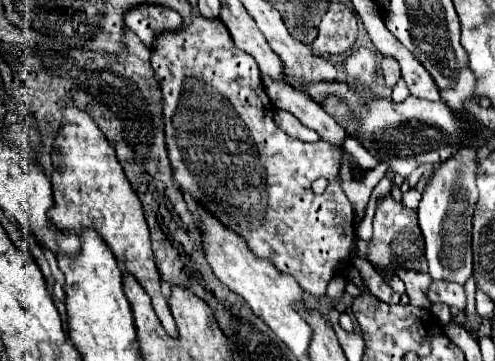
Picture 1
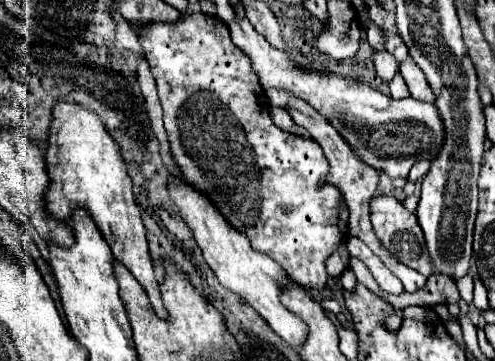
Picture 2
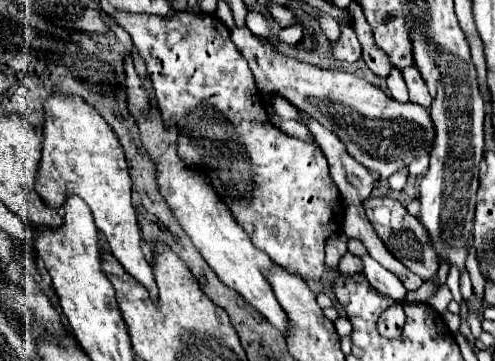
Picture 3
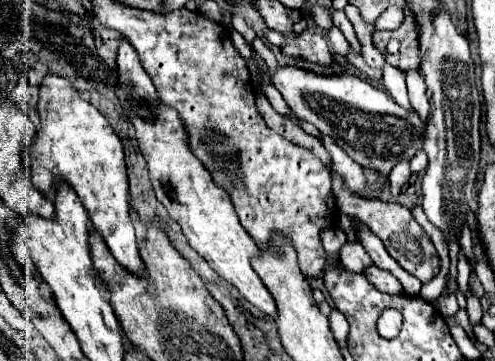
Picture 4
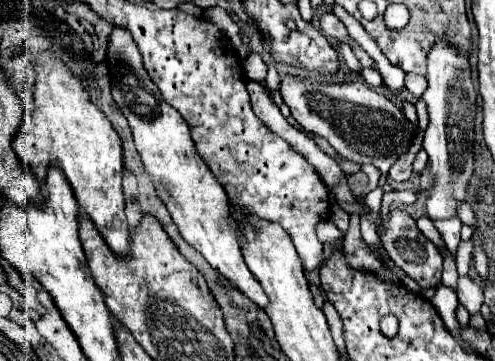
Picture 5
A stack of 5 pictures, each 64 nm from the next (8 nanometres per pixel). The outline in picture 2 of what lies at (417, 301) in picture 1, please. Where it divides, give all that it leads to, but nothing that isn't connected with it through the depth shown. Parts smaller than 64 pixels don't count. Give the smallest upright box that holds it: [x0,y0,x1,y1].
[266,88,428,292]

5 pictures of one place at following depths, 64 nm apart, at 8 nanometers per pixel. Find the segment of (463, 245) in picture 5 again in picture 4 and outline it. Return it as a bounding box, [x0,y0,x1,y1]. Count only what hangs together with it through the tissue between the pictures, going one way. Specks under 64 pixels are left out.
[458,252,470,294]

